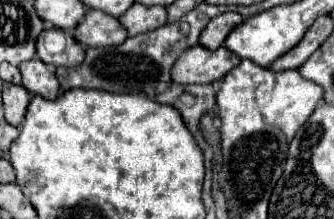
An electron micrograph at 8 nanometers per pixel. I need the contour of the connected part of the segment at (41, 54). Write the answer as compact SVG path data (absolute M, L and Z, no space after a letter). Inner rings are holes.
M67 32L65 34L65 50L61 54L49 54L47 48L45 48L45 38L43 34L37 38L37 58L43 60L45 64L53 64L55 68L59 66L65 66L65 68L75 68L83 62L83 56L85 56L85 50L79 48L79 44L75 44L75 38Z

